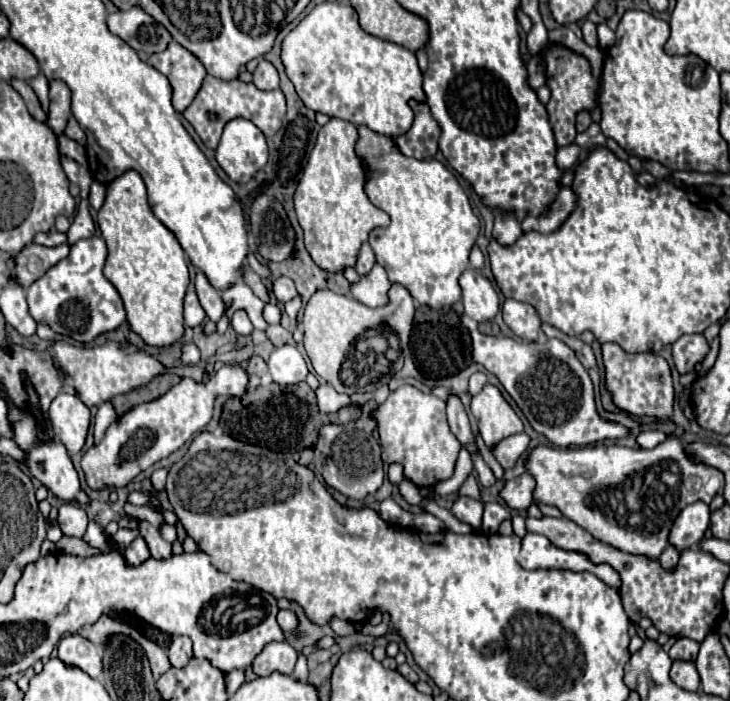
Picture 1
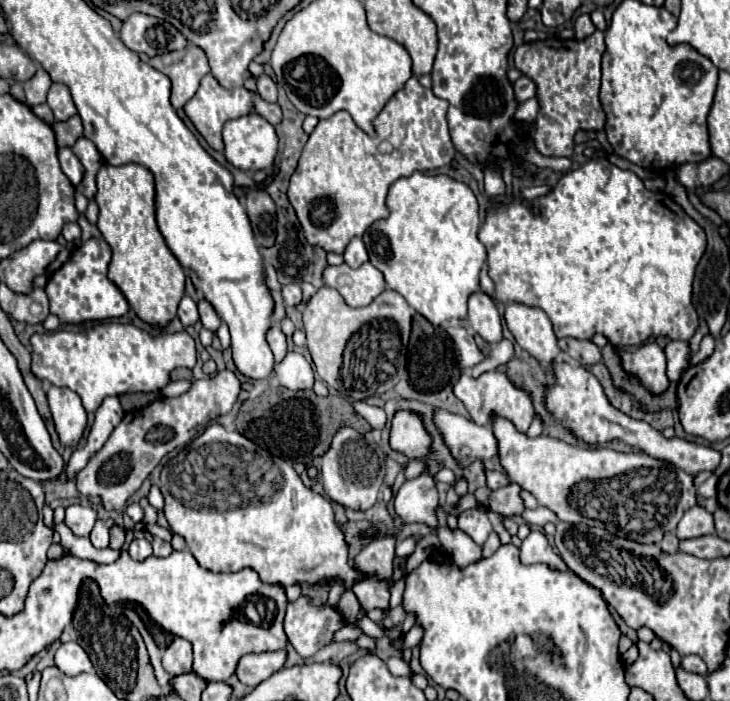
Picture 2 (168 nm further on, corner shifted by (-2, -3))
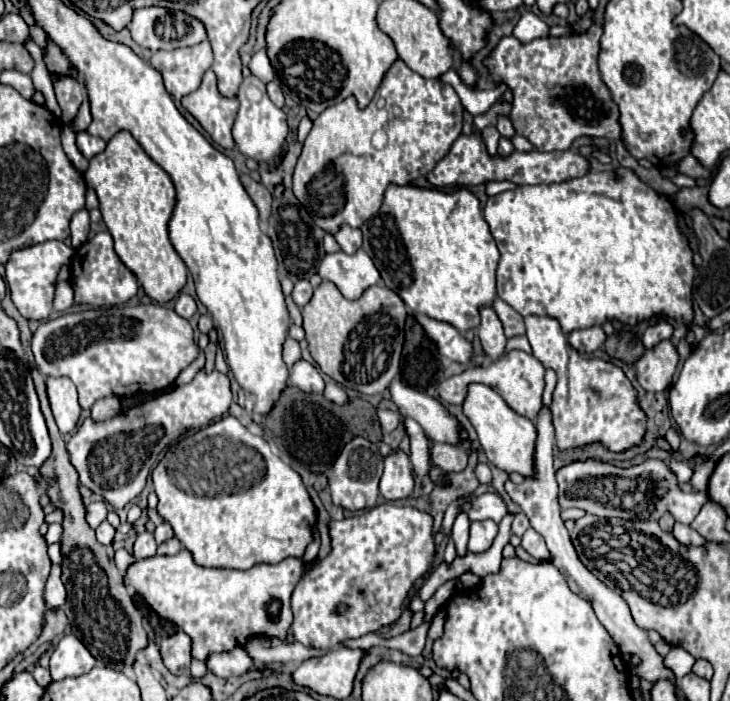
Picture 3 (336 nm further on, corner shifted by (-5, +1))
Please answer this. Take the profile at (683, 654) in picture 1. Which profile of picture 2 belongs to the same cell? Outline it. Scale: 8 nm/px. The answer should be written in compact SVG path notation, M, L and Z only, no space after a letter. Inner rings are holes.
M681 656L681 668L689 670L689 672L695 672L695 674L707 674L707 666L705 662L699 658L699 656Z

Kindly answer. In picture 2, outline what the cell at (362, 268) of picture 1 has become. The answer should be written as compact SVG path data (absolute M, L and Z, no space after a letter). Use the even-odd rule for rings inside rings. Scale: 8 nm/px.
M353 238L353 240L349 242L349 246L347 246L347 250L345 250L343 256L345 256L345 262L347 262L351 268L359 268L361 264L365 264L365 262L369 260L367 248L365 248L365 244L363 244L361 238Z

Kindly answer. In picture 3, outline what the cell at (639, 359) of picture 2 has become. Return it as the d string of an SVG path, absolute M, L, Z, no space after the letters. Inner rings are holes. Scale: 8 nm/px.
M658 318L652 326L648 326L646 328L646 332L642 334L642 342L644 342L644 346L646 348L652 348L652 346L656 346L660 340L664 340L664 338L670 338L672 336L672 324L666 320L666 318Z

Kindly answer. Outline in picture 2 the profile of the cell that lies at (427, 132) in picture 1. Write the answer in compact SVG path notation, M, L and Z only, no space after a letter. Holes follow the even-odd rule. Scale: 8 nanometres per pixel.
M411 78L405 88L387 102L375 138L365 134L343 110L331 118L319 120L305 144L287 192L307 242L325 252L343 254L353 238L363 236L375 220L389 216L385 196L397 178L449 164L455 150L445 120L447 106L449 104L433 96L429 88L423 88L417 78ZM383 140L391 142L391 154L377 152L377 146Z

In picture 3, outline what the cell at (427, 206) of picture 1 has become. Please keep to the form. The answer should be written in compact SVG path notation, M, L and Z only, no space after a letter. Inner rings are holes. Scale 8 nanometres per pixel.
M388 186L382 208L372 222L360 228L364 234L364 252L374 260L384 284L394 290L404 304L418 314L452 324L458 332L474 330L480 324L480 308L492 306L496 298L496 266L500 252L482 216L478 198L466 188L444 192L434 188Z

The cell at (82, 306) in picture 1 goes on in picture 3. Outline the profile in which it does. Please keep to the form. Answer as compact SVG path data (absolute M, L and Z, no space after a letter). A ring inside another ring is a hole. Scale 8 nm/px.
M100 232L82 244L72 258L72 282L74 282L74 300L76 304L90 306L118 306L128 302L138 292L138 278L122 264L118 254L114 252L112 236L108 232Z

